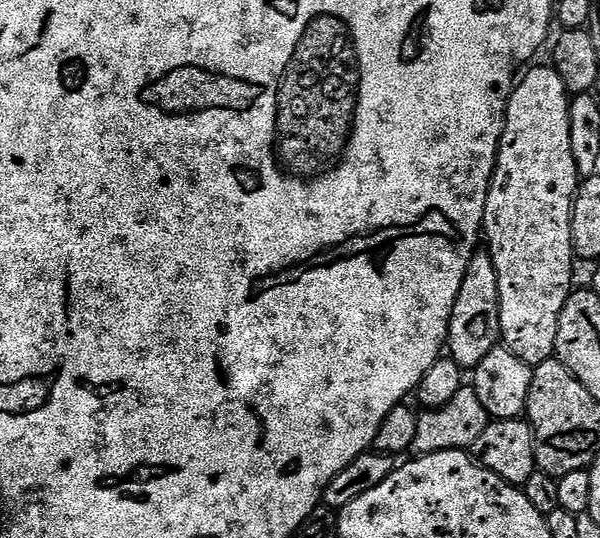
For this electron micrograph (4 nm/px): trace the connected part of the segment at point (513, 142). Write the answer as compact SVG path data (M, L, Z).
M532 68L528 69L530 72L526 76L524 73L516 81L513 93L509 96L501 148L497 151L497 165L487 194L483 236L486 241L489 239L487 251L493 258L499 278L501 340L504 347L509 348L511 354L515 354L515 358L523 358L523 362L536 366L554 359L559 314L563 314L563 306L569 293L575 288L571 218L579 177L575 158L571 154L571 94L563 78L559 78L556 68Z

